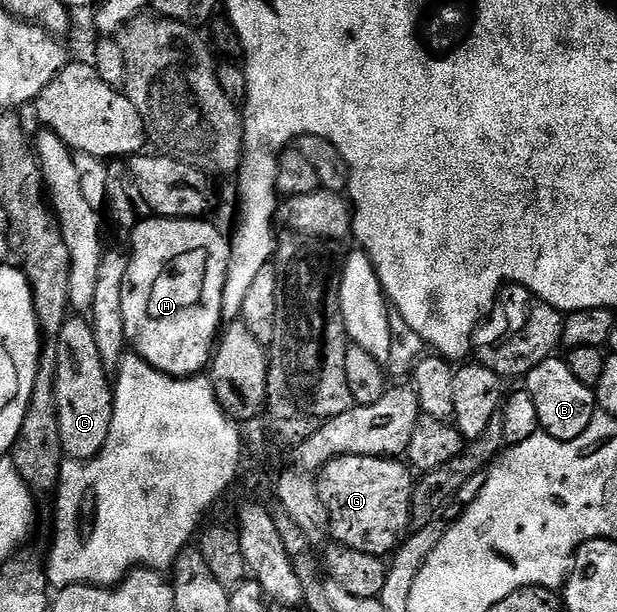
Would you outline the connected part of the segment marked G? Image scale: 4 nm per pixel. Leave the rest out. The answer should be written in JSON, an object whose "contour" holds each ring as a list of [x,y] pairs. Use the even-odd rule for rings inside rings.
{"contour":[[[345,455],[336,457],[322,468],[317,481],[318,496],[328,511],[329,534],[332,539],[334,535],[335,544],[386,557],[402,543],[410,527],[410,506],[416,482],[405,462],[394,457],[377,459],[371,455]]]}

